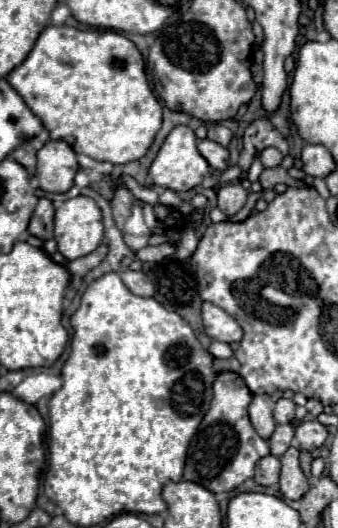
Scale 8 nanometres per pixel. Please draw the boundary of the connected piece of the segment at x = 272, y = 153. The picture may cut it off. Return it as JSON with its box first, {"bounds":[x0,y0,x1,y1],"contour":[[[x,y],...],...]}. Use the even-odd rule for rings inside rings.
{"bounds":[259,148,283,168],"contour":[[[265,148],[259,156],[261,156],[261,162],[263,162],[265,168],[275,168],[283,160],[283,154],[277,148]]]}

